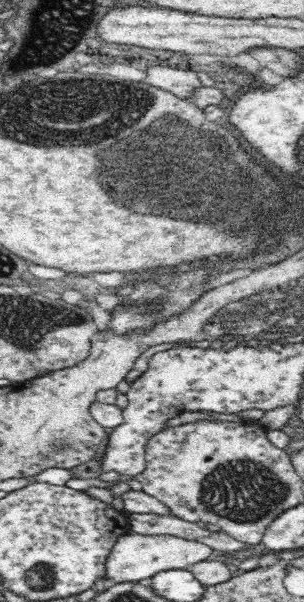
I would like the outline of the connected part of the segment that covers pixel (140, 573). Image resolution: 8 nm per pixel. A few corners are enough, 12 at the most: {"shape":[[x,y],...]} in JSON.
{"shape":[[130,531],[107,554],[105,579],[139,583],[211,559],[210,546]]}

